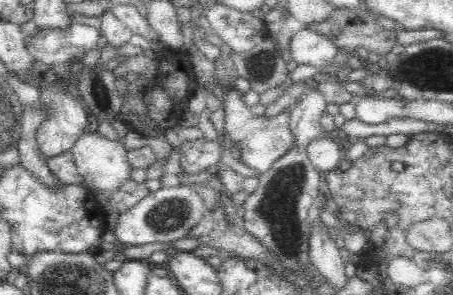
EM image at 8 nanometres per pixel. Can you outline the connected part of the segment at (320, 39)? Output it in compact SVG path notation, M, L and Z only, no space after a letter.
M309 27L293 32L289 40L289 52L298 65L326 68L338 54L339 48L332 39Z

